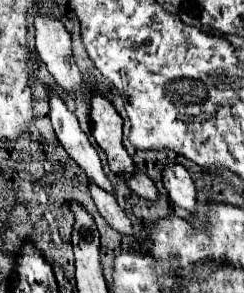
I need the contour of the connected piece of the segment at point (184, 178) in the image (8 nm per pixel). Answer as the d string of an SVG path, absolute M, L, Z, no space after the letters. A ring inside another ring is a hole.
M166 163L162 173L162 183L172 199L172 203L186 207L190 213L196 211L196 191L190 173L180 163Z

